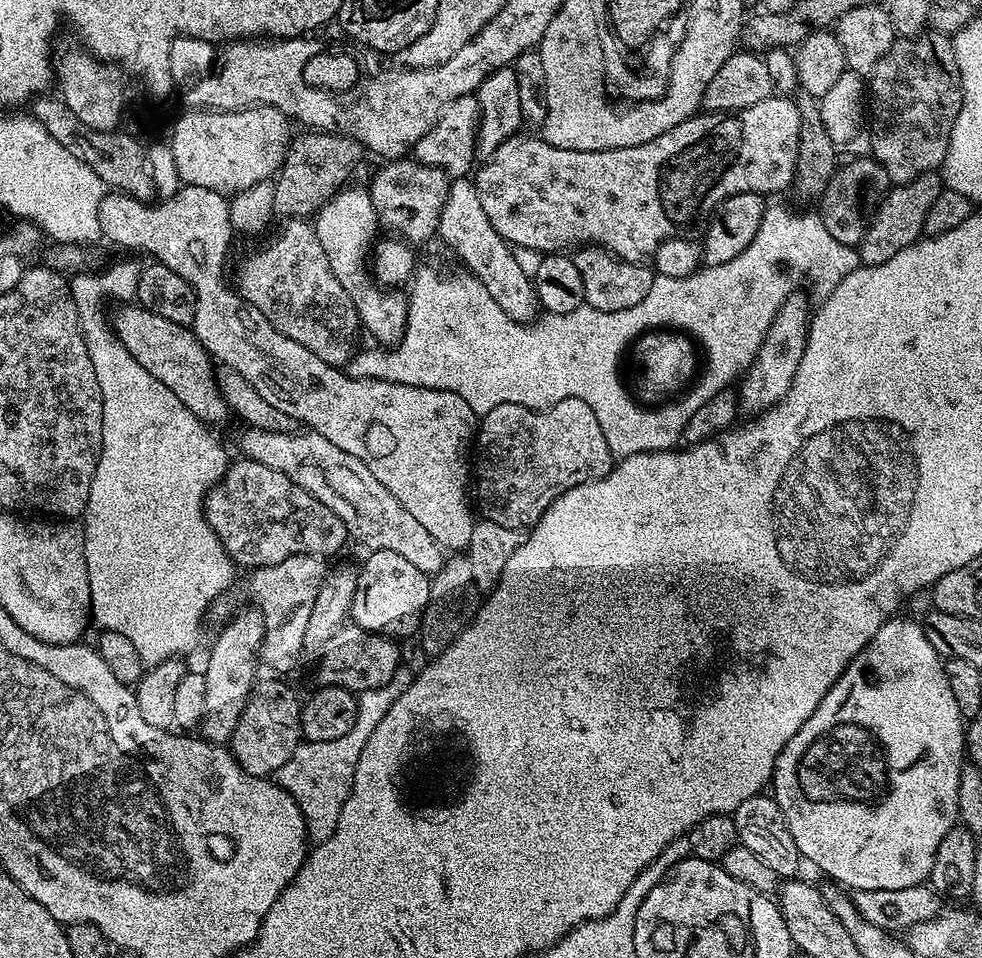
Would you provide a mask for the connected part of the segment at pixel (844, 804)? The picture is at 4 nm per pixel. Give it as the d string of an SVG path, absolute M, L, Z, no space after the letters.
M900 619L887 620L882 630L878 630L878 634L874 634L866 647L848 663L848 668L836 679L834 686L830 686L826 698L818 702L818 710L802 722L798 734L794 734L778 754L770 781L771 795L782 810L790 834L794 834L801 857L821 868L832 879L829 881L848 890L902 890L906 886L925 883L932 874L938 842L946 838L946 830L958 824L958 774L960 765L966 760L966 720L960 715L958 702L954 702L950 682L946 682L944 660L926 639L923 623Z

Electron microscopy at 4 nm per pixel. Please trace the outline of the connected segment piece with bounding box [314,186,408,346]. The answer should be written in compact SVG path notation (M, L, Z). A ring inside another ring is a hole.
M344 186L339 192L327 203L319 208L314 216L314 227L316 229L316 237L318 242L322 242L322 250L326 250L326 258L330 262L330 270L334 274L334 278L338 278L338 282L342 282L342 290L346 290L346 294L350 294L350 298L354 302L354 306L360 315L360 323L365 333L369 332L373 336L375 343L380 346L395 346L399 344L400 339L404 337L404 328L408 325L408 302L402 295L394 296L388 290L374 288L373 281L370 279L370 268L364 265L364 259L369 259L370 244L368 248L368 240L375 241L376 228L378 229L378 221L376 211L372 205L372 193L367 187L350 188Z

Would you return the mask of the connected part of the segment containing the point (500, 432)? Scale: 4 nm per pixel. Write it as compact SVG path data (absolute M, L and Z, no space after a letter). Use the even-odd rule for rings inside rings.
M573 396L543 410L517 404L494 406L494 410L479 417L474 444L477 449L480 447L480 481L474 484L475 499L476 496L480 499L479 515L515 532L535 528L544 511L559 496L591 480L606 478L614 467L612 451L606 446L606 434L602 434L602 426L598 426L598 414L594 414L582 398Z

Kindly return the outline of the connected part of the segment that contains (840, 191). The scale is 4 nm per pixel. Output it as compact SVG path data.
M867 159L852 160L849 164L841 163L830 178L825 192L818 197L818 215L821 222L826 226L826 230L830 230L830 234L843 244L859 245L872 224L876 207L884 201L890 187L886 170L876 159Z

